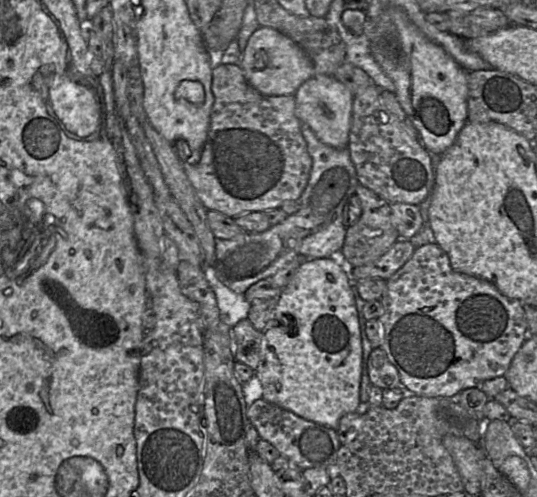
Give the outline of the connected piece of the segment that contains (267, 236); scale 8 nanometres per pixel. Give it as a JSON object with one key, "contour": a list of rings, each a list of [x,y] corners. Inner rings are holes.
{"contour":[[[302,124],[302,134],[313,163],[307,186],[299,198],[299,210],[288,215],[281,223],[271,225],[266,231],[247,232],[226,240],[216,238],[214,267],[210,268],[213,269],[223,285],[237,294],[244,295],[253,284],[273,276],[295,258],[328,258],[332,253],[342,249],[346,235],[346,227],[343,224],[343,209],[348,199],[355,194],[359,184],[350,151],[348,148],[336,149],[324,144],[306,124]]]}

